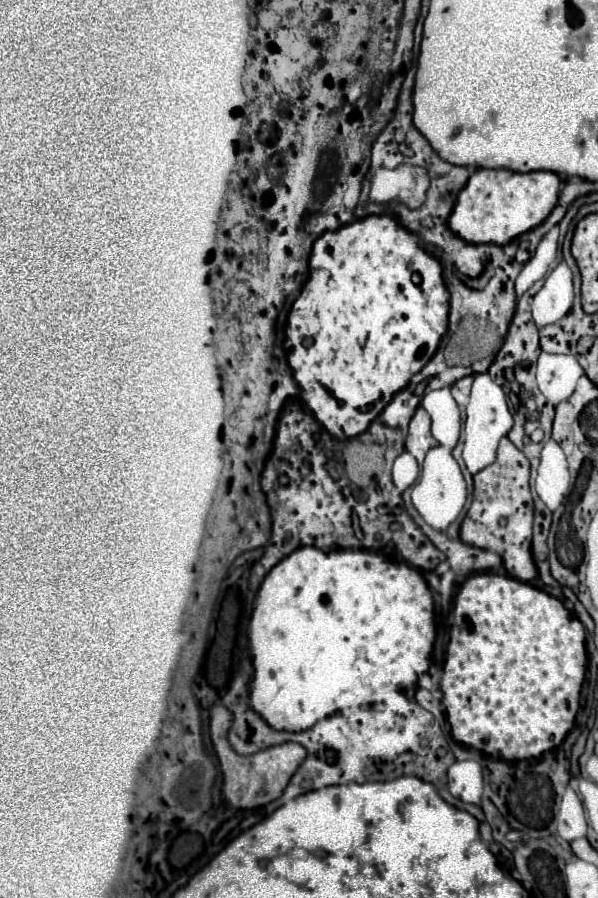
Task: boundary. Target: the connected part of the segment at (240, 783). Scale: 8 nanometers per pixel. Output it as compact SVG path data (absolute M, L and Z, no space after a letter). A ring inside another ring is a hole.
M213 706L211 708L211 724L209 734L213 740L215 754L219 758L219 766L223 772L223 798L237 810L257 810L273 800L277 800L283 790L287 788L291 776L301 766L301 762L307 758L307 750L299 746L297 742L285 742L267 750L261 750L253 756L239 756L233 752L233 748L227 742L227 732L231 728L231 712L225 706Z

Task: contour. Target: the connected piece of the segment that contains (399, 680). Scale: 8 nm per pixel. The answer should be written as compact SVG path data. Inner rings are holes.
M313 546L295 550L265 576L253 604L249 622L249 650L253 658L251 710L275 730L303 732L343 708L367 706L383 702L393 694L407 694L431 664L435 642L431 602L433 596L427 582L405 562L389 562L369 550L338 548L325 552ZM399 610L409 614L403 616ZM411 610L431 610L431 614ZM357 632L365 632L363 640L357 640Z

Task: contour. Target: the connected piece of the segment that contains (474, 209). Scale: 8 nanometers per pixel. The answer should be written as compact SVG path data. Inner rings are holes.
M479 168L459 192L447 218L449 230L469 244L505 246L517 236L537 228L555 208L559 196L559 176L553 172L511 172Z

